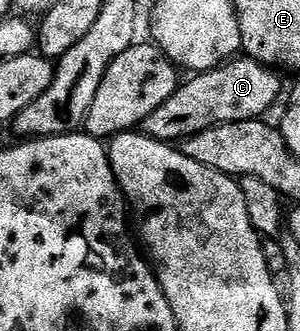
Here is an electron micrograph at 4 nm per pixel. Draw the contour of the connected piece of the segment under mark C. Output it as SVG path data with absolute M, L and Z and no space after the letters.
M237 56L222 66L215 66L212 70L196 72L191 75L189 82L181 81L176 91L162 104L162 108L154 108L150 116L142 123L143 133L149 138L157 138L159 142L179 144L185 138L193 138L198 132L206 132L222 124L235 122L254 122L265 117L264 113L280 98L280 78L271 66L264 66L258 60L247 56Z

